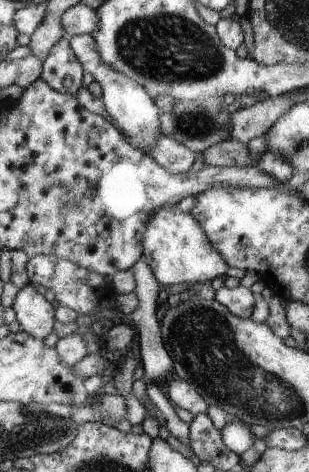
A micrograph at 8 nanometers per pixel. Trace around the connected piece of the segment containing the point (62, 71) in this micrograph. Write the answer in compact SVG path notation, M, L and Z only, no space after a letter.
M68 37L60 39L54 47L50 48L43 61L40 77L52 89L60 93L78 95L82 89L82 75L84 69L72 51Z

